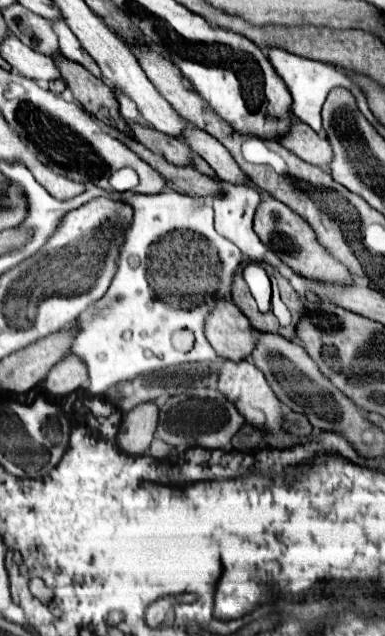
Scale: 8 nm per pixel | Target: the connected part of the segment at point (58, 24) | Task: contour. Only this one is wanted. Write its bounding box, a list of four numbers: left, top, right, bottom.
[51,19,95,69]

